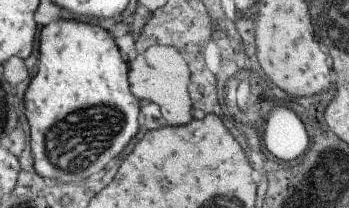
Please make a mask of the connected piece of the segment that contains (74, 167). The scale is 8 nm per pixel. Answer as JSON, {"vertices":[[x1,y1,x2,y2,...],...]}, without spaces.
{"vertices":[[59,18,57,21,51,22,45,25,40,30,40,53,39,62,36,63,38,68,38,74,30,81,30,86,26,90,26,116,28,116,28,122,30,122,30,132,32,132,32,156,34,156,34,168,36,172,46,178,46,180,56,180,62,182,62,187,69,187,70,184,81,183,88,179,88,176,99,177,100,170,106,168,106,164,116,158,126,146,128,142,136,136,136,132,140,130,140,124,138,124,138,110,140,110,140,102,138,98,132,96,130,92,130,84,128,84,128,64,122,60,120,56,120,50,114,41,114,37,110,31,106,31,103,27,96,24,91,25,86,22,77,22,76,20,65,20]]}

